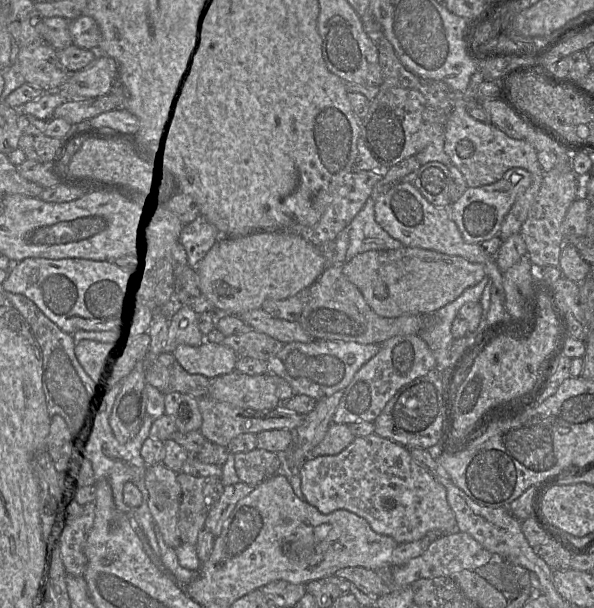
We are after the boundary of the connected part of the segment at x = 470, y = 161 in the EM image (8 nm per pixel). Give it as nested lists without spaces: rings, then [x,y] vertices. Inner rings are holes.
[[[476,70],[471,76],[467,89],[462,95],[456,95],[445,125],[444,151],[449,156],[451,163],[463,174],[468,187],[492,184],[500,180],[511,168],[523,168],[531,173],[530,186],[516,198],[502,222],[499,237],[503,242],[513,234],[520,232],[540,189],[544,171],[538,161],[535,149],[528,142],[511,138],[492,123],[480,122],[468,114],[467,101],[478,101],[478,87],[483,81],[485,81],[484,74]]]

